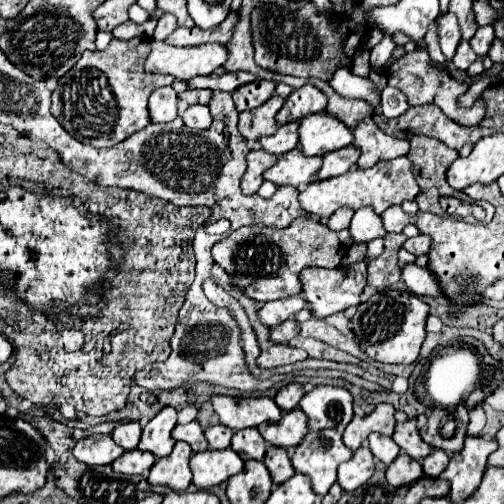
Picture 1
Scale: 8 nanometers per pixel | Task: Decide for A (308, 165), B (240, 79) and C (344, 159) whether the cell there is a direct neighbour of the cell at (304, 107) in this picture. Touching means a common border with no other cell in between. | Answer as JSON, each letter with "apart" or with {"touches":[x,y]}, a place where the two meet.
{"A":"apart","B":"apart","C":"apart"}

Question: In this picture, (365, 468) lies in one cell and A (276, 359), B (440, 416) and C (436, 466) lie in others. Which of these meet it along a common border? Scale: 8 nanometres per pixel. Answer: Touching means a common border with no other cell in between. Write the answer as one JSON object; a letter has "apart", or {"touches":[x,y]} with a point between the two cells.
{"A":"apart","B":"apart","C":"apart"}

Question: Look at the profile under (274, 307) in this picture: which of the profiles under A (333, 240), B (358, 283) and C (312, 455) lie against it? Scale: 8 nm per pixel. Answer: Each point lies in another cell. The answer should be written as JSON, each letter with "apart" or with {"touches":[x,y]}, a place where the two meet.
{"A":{"touches":[279,298]},"B":{"touches":[304,300]},"C":"apart"}

